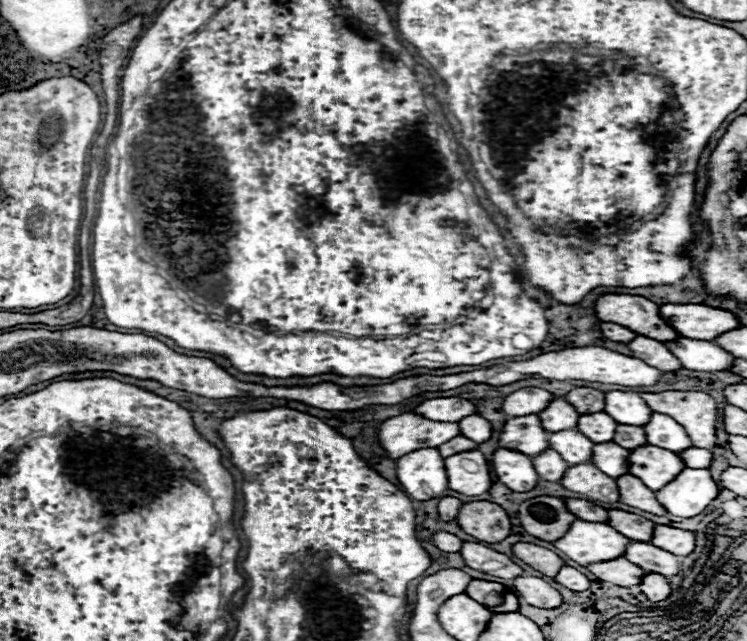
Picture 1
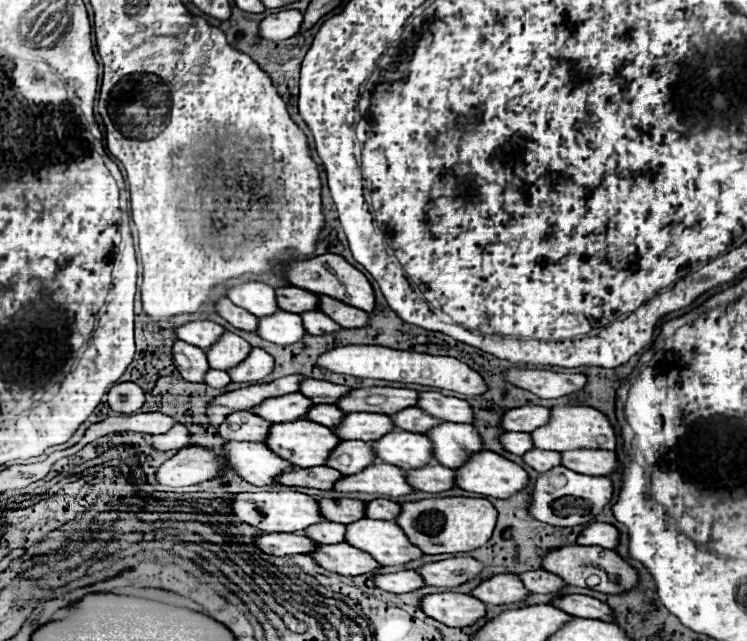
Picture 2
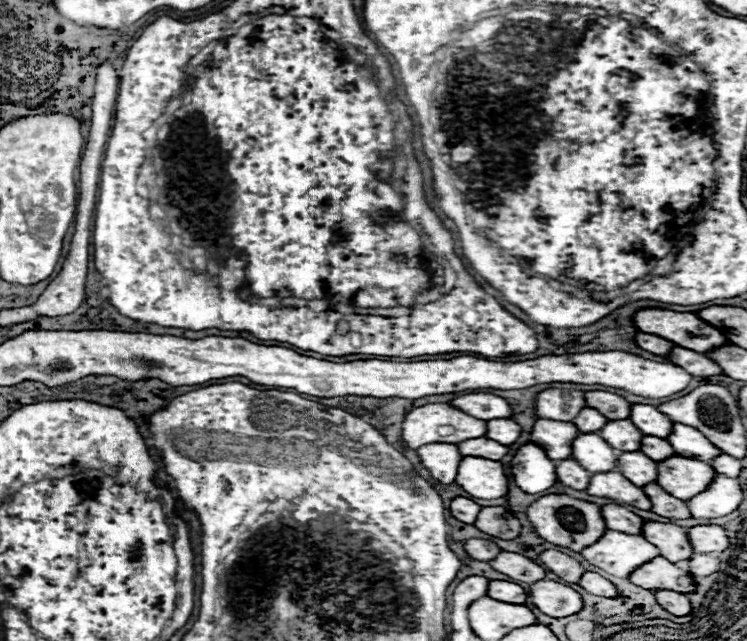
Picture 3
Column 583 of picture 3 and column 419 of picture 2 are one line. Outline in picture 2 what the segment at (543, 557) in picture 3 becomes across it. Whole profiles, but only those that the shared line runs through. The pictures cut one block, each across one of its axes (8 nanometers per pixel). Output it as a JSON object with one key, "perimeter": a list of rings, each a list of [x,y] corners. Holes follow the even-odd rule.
{"perimeter":[[[448,558],[422,564],[416,570],[428,586],[460,586],[482,572],[482,562],[474,558]]]}

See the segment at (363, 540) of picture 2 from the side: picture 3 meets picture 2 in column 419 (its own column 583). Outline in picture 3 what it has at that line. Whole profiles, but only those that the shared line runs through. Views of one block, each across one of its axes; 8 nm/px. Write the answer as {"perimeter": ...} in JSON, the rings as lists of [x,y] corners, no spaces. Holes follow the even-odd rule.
{"perimeter":[[[608,528],[602,538],[586,546],[580,554],[592,566],[598,566],[600,570],[618,578],[626,578],[634,568],[660,556],[658,548],[646,542],[640,534],[632,536]]]}

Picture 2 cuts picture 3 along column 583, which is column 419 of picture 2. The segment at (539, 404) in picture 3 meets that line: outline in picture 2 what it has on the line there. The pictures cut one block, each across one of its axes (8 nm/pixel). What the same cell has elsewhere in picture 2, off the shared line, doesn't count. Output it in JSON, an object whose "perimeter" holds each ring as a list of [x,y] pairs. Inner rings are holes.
{"perimeter":[[[418,392],[418,406],[426,414],[440,418],[444,422],[472,424],[472,408],[458,398],[450,398],[438,392]]]}

